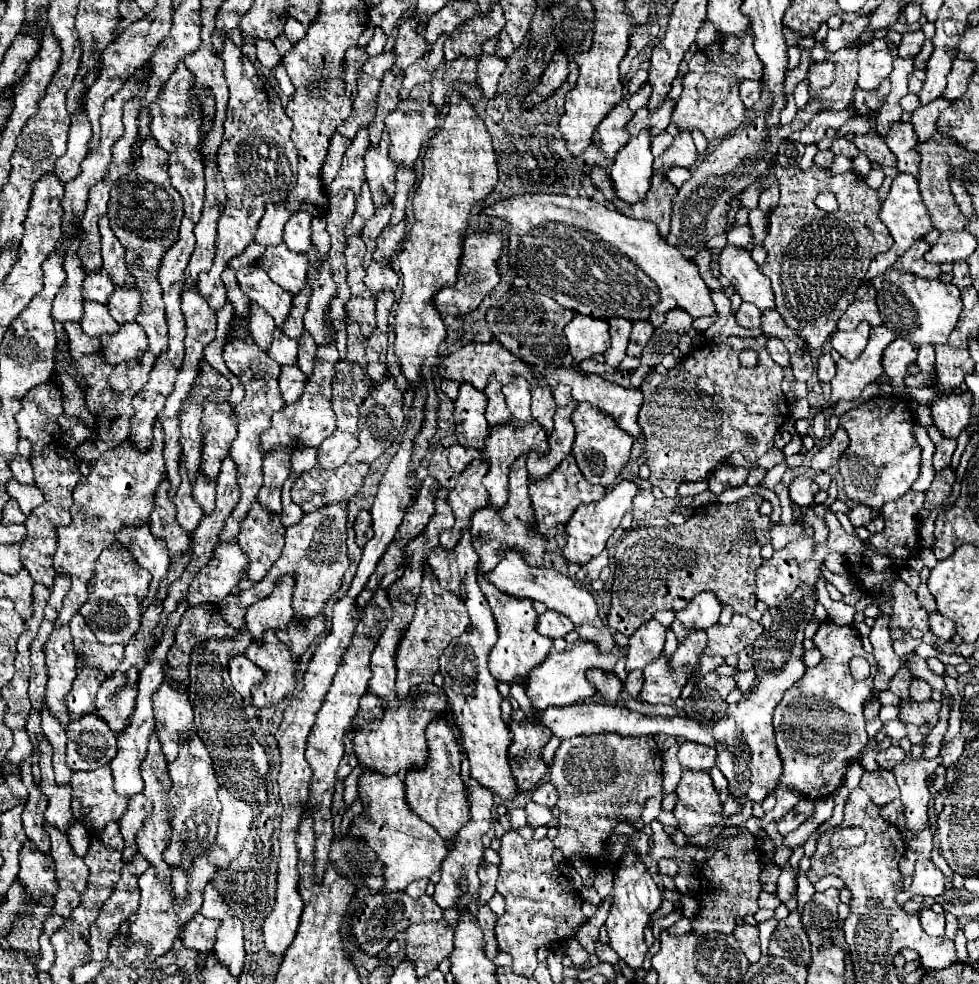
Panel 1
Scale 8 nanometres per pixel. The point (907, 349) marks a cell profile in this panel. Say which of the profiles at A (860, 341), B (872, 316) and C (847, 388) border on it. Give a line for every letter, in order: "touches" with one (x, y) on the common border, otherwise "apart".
A: apart
B: apart
C: touches (883, 354)

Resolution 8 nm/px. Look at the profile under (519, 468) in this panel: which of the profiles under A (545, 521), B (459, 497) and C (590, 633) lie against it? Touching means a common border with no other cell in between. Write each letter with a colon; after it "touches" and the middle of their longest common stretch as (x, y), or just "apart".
A: touches (533, 514)
B: touches (474, 513)
C: touches (521, 557)

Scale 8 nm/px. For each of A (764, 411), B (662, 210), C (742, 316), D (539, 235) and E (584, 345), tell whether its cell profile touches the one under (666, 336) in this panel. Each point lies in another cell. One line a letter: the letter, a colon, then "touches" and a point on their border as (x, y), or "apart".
A: touches (645, 377)
B: apart
C: apart
D: touches (683, 311)
E: apart

